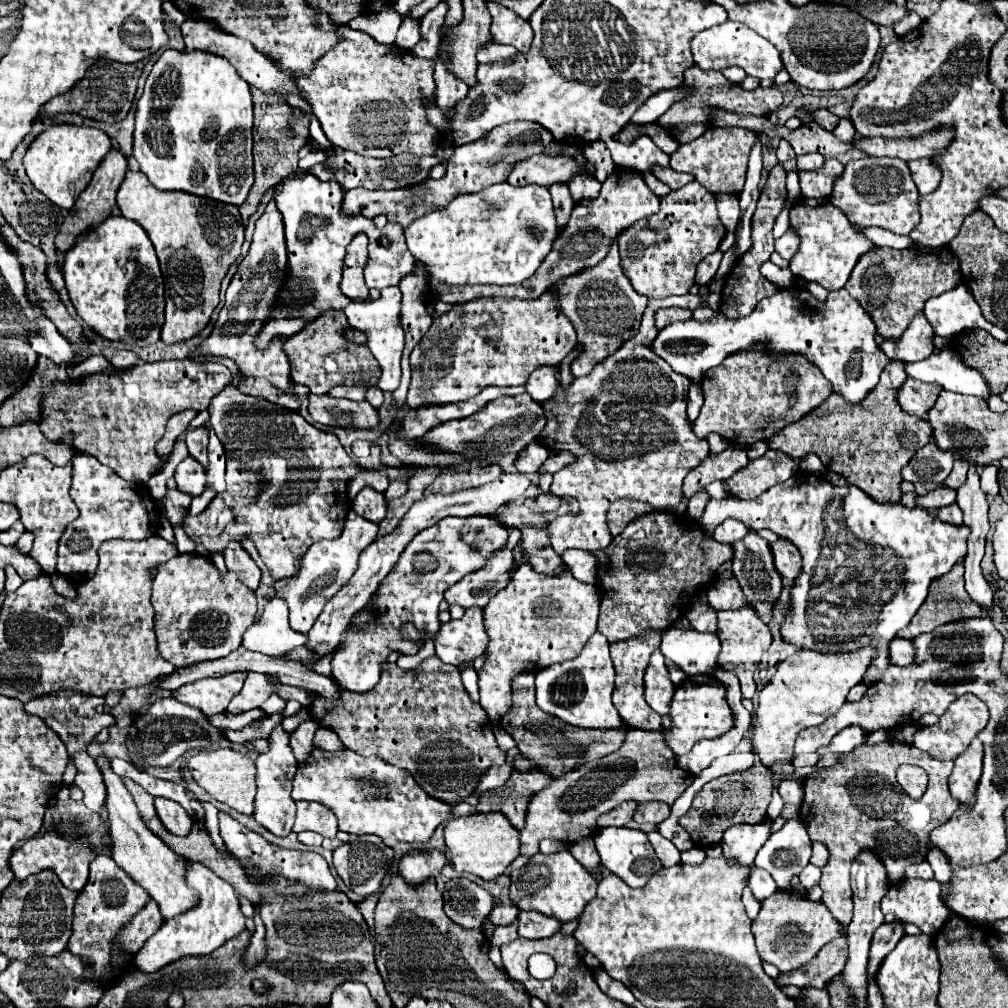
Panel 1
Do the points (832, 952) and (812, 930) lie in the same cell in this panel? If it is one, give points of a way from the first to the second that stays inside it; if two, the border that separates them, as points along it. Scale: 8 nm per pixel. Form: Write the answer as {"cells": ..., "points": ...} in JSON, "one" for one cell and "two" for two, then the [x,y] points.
{"cells":"two","points":[[780,974],[789,974],[806,967],[807,963],[810,963],[817,957],[827,943],[846,936]]}

